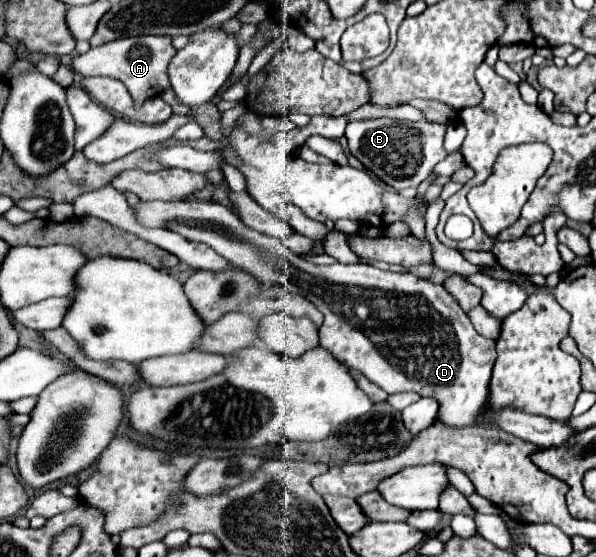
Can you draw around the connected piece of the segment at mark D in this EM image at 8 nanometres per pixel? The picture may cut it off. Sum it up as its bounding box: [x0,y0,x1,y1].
[135,199,573,447]

